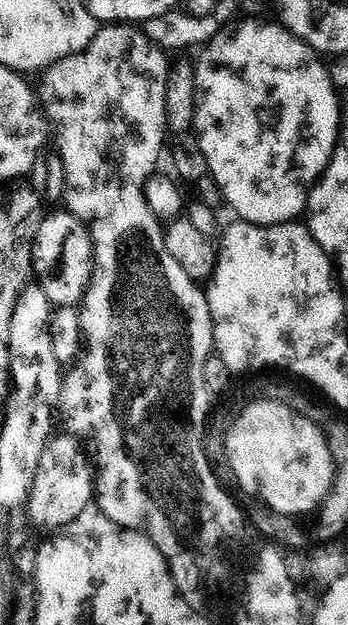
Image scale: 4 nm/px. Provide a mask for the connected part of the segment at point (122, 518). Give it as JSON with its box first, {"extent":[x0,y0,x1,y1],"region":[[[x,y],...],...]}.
{"extent":[38,21,246,609],"region":[[[121,21],[111,25],[104,25],[97,30],[82,50],[73,55],[62,57],[44,68],[39,76],[38,102],[44,113],[50,135],[56,138],[54,150],[62,157],[62,169],[66,169],[66,185],[64,186],[63,206],[75,215],[81,223],[86,225],[88,238],[92,244],[92,266],[88,277],[88,286],[84,288],[84,297],[78,304],[80,312],[80,334],[82,336],[82,350],[74,365],[63,372],[60,380],[60,405],[58,408],[58,423],[65,432],[73,435],[85,444],[92,443],[90,459],[94,464],[94,503],[101,513],[110,517],[118,526],[131,531],[140,531],[148,536],[150,542],[156,546],[158,553],[166,561],[176,586],[176,592],[197,609],[203,608],[203,603],[219,589],[228,575],[228,562],[232,559],[232,546],[240,535],[240,530],[246,527],[246,515],[242,507],[227,495],[226,487],[219,483],[207,461],[204,452],[204,436],[206,424],[209,422],[208,402],[210,396],[206,389],[206,381],[202,378],[202,365],[206,365],[209,355],[213,354],[212,318],[210,305],[205,288],[199,282],[182,270],[182,265],[166,253],[164,244],[164,227],[161,220],[150,213],[150,205],[146,205],[144,196],[144,182],[157,170],[156,162],[160,159],[160,150],[164,147],[166,136],[166,81],[170,66],[169,56],[160,47],[155,47],[143,33],[139,26],[129,25]]]}

